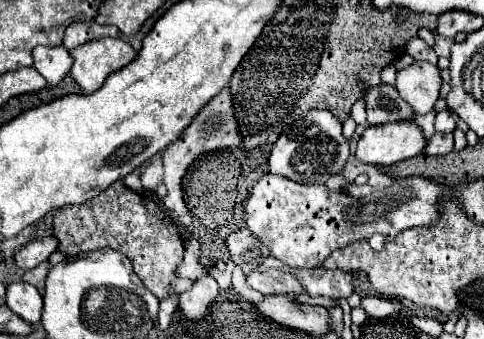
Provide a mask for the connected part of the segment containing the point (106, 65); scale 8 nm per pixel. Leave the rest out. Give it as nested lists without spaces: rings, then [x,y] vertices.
[[[94,39],[70,51],[74,65],[70,75],[84,93],[94,93],[110,73],[126,67],[136,59],[136,51],[122,39]]]

